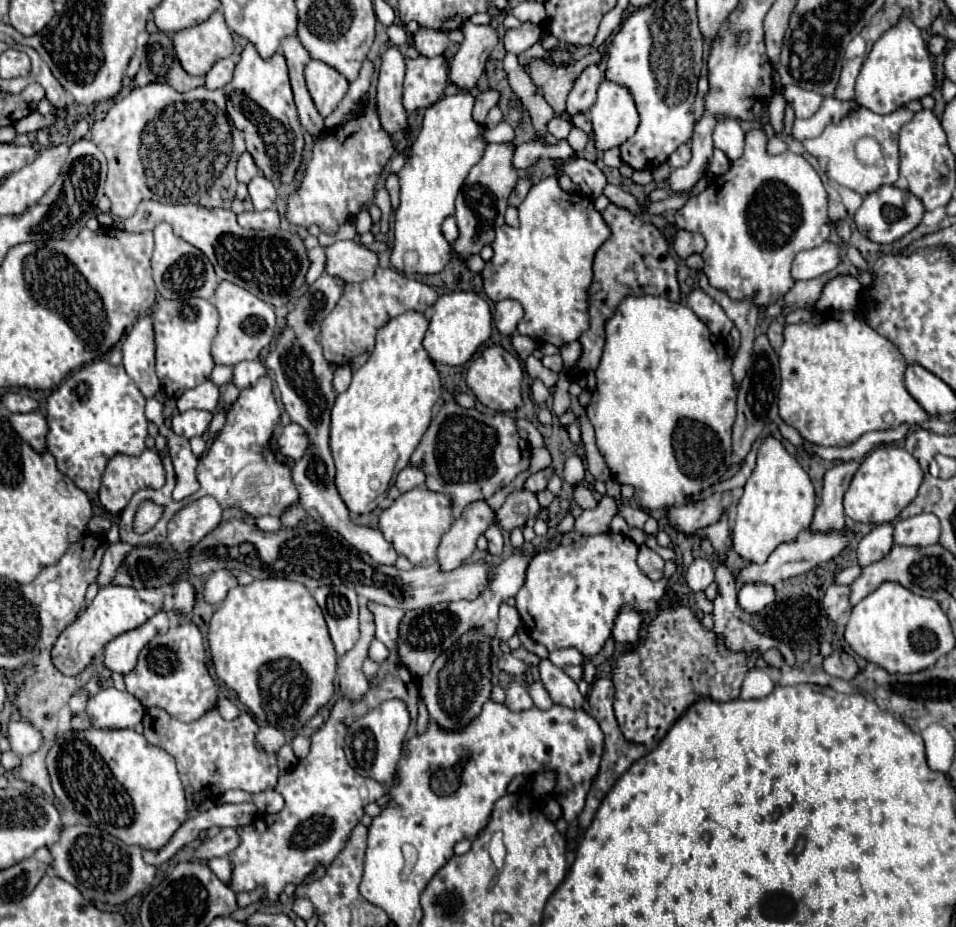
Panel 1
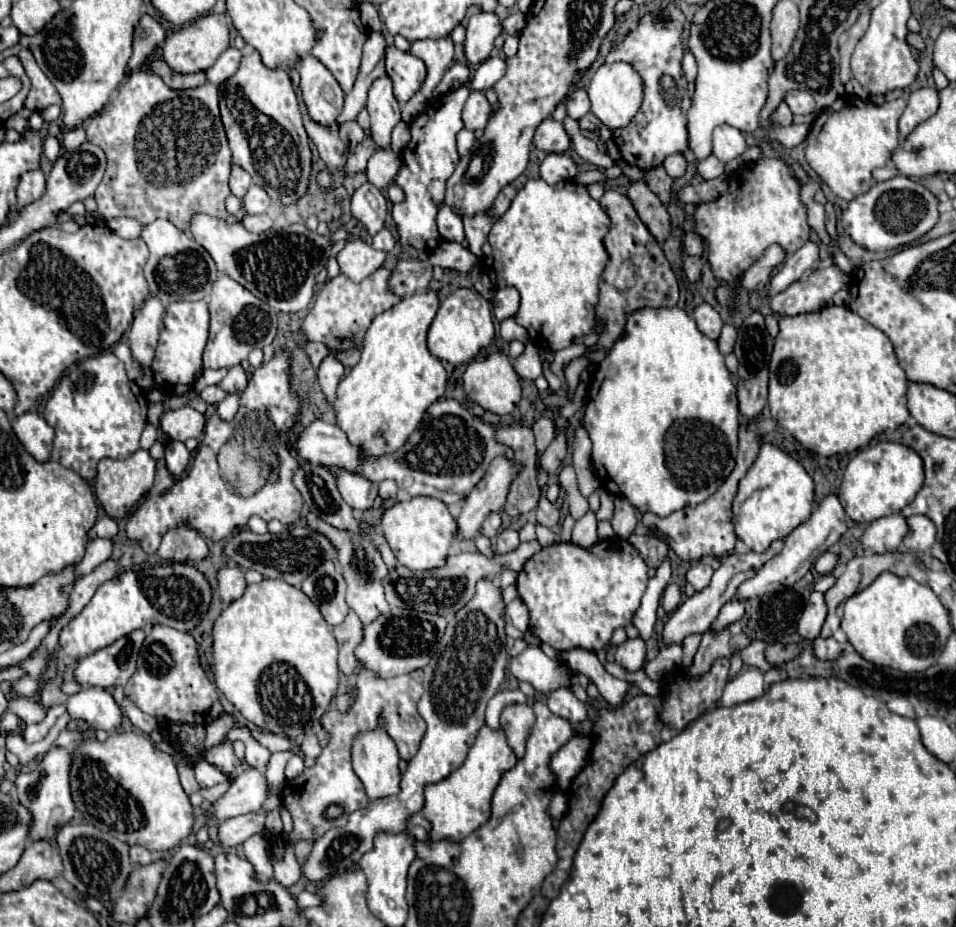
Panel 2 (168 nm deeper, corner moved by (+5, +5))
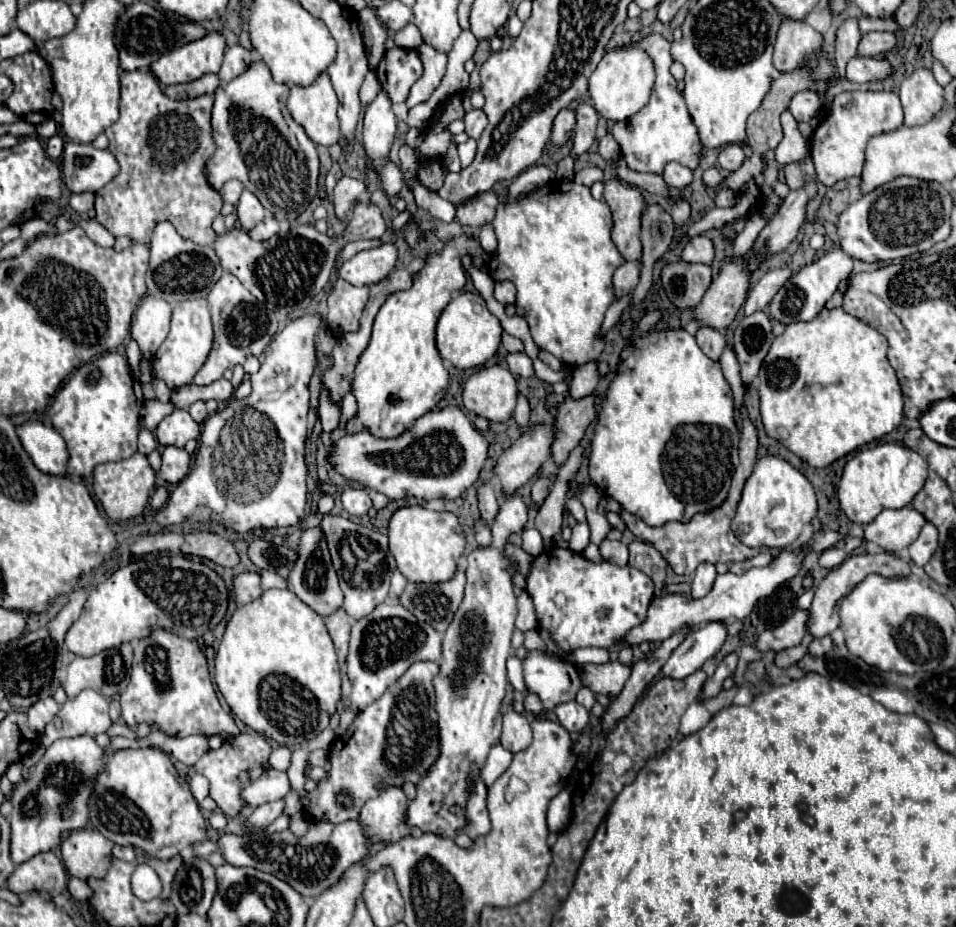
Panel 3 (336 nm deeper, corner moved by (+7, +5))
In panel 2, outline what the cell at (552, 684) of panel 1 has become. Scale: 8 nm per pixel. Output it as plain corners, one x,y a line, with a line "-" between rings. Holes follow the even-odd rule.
566,687
552,691
548,695
546,703
548,703
548,709
554,715
558,715
562,719
568,719
572,725
578,725
578,723
586,721
586,717
588,717
586,705
582,701
578,701
576,695
570,689
566,689

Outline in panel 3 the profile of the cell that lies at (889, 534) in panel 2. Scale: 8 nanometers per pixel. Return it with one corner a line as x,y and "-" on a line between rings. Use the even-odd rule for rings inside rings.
912,507
884,509
872,523
864,527
864,539
880,545
884,551
900,553
920,533
926,519

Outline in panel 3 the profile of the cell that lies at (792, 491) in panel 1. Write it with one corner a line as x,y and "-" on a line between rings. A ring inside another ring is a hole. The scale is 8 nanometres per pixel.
768,455
758,459
752,475
742,489
742,497
732,519
732,531
748,547
784,549
798,539
802,527
810,523
814,515
816,495
810,481
788,461

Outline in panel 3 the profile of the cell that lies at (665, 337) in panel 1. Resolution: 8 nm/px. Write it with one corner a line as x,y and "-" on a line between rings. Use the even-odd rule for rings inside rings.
652,329
648,331
644,337
636,337
630,341
630,345
626,345
620,353
620,363
616,369
614,379
610,381
604,397
600,399
598,405
598,421
594,427
594,435
592,435
592,451
590,451
590,479
592,483
596,483
596,487
614,497
628,513
644,519
648,525
652,527
660,527
668,521
686,521
688,517
692,517
698,511
708,511
718,507
728,489
730,489
730,479
734,475
734,469
738,467
738,441
740,441
740,431
734,423
734,399
732,399
732,389
728,385
728,381
722,375
720,363
712,361
710,357
706,357
702,353
702,349
696,345
694,335
690,335
686,329

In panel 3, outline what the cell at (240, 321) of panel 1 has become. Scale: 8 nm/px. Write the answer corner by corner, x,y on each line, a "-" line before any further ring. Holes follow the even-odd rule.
224,273
218,283
212,287
208,293
208,305
212,313
212,327
214,327
214,345
212,351
202,365
202,369
196,373
194,383
196,385
208,385
216,379
222,377
226,369
232,369
234,365
242,365
248,355
260,355
268,343
272,341
276,329
278,329
278,319
274,313
268,313
266,305
258,301
248,289
242,287
242,283
230,275

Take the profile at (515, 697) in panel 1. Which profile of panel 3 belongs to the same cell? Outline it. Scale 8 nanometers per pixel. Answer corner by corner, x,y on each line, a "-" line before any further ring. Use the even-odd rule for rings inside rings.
508,711
502,715
502,735
500,743
510,753
518,753
532,743
532,727
530,721
516,711

